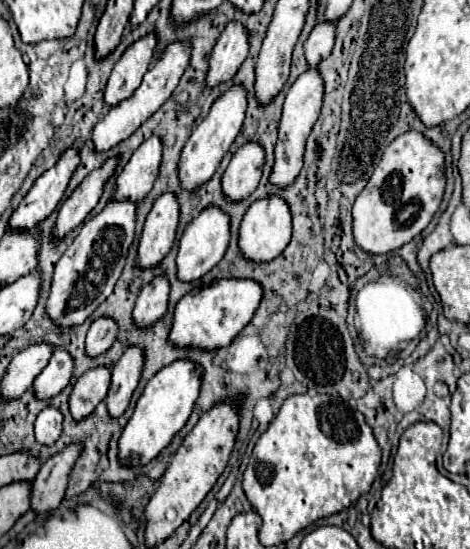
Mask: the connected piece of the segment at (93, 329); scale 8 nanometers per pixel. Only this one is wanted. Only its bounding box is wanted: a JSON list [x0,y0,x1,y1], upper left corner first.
[85,315,119,357]

